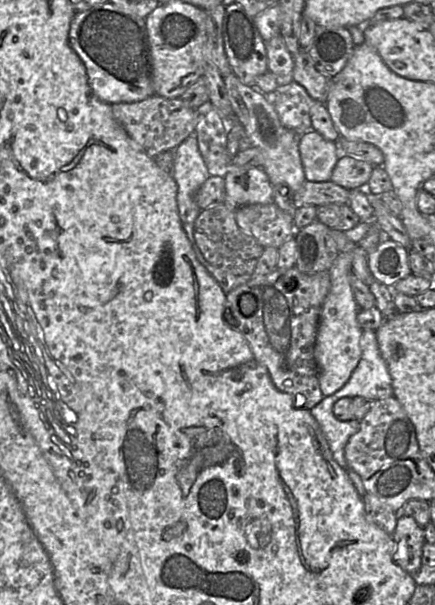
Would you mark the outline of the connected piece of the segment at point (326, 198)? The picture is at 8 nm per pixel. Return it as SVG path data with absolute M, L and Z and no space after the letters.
M305 181L302 187L293 194L297 208L304 205L321 206L331 203L349 204L350 190L332 182Z

